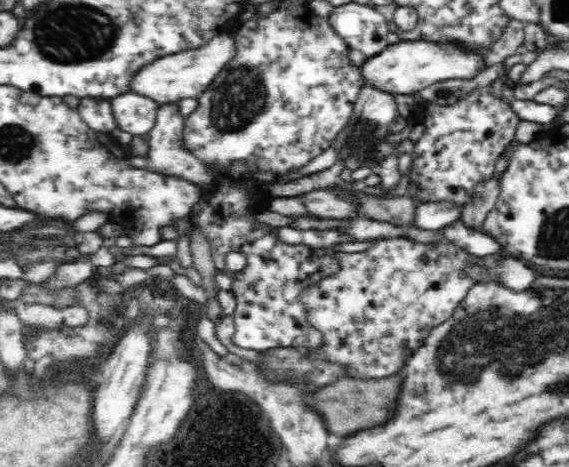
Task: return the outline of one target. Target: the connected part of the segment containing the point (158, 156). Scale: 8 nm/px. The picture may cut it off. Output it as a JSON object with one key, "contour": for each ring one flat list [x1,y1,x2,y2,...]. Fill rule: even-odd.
{"contour":[[178,102,160,104,156,114,155,127,148,133,151,137,150,153,146,159,136,156,129,158,129,167,148,169,156,173,163,172,163,175,181,177,195,184,212,182,213,176,216,176,217,172,209,169,209,167,205,167,192,152,189,152,185,148,184,135,182,134,185,120,186,119,180,114]]}

